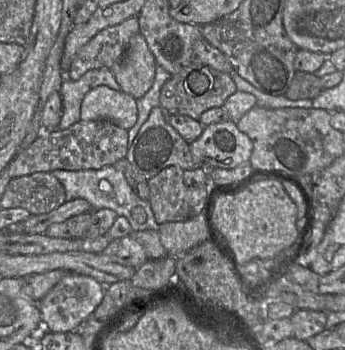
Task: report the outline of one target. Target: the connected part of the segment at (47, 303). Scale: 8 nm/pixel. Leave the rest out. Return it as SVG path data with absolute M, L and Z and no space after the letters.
M66 273L65 276L37 303L41 313L42 328L62 333L78 331L80 325L93 315L105 295L105 287L89 276Z

